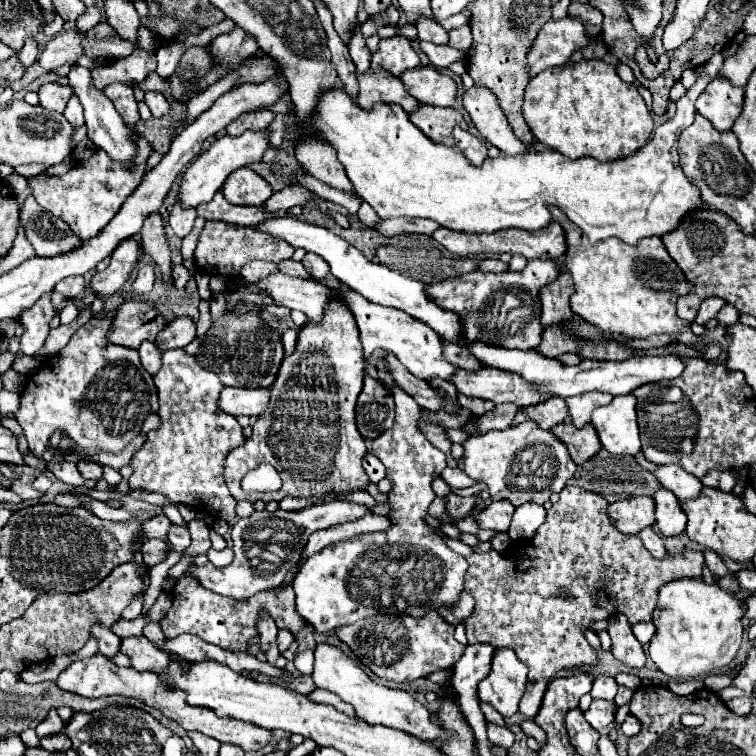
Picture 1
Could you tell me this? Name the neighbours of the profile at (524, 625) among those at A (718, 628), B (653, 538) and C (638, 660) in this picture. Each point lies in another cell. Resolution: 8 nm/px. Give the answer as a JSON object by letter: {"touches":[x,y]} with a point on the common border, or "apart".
{"A":{"touches":[667,583]},"B":{"touches":[649,551]},"C":{"touches":[618,612]}}

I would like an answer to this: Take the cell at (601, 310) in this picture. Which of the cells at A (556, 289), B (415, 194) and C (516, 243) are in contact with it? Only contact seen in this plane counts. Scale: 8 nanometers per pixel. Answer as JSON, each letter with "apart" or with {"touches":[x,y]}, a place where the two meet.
{"A":{"touches":[573,290]},"B":{"touches":[587,235]},"C":{"touches":[565,236]}}

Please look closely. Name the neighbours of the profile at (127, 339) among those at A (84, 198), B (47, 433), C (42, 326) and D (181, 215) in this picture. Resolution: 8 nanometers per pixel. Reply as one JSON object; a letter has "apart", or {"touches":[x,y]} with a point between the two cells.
{"A":"apart","B":{"touches":[115,343]},"C":"apart","D":"apart"}

